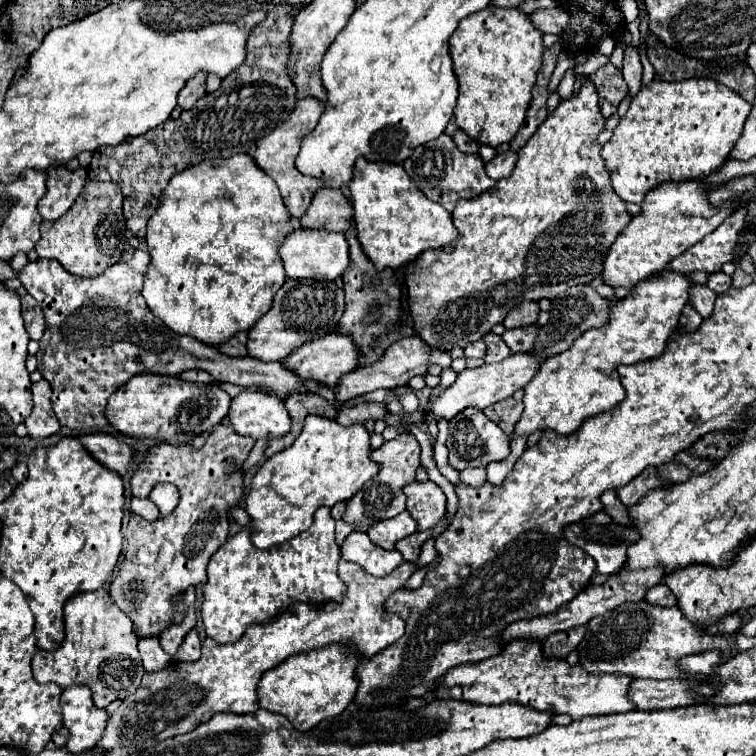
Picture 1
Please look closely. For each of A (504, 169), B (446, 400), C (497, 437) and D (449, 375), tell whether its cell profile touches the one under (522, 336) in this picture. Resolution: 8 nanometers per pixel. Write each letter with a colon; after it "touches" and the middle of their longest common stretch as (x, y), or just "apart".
A: apart
B: touches (520, 350)
C: apart
D: apart

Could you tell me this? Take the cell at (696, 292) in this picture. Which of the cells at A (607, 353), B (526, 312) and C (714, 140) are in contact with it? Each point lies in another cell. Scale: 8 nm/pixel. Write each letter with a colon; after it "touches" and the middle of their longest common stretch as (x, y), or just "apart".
A: touches (688, 291)
B: apart
C: apart

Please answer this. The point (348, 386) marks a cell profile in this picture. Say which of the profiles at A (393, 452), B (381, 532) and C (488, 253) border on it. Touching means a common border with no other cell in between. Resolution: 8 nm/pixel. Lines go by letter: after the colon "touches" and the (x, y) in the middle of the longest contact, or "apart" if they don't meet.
A: apart
B: apart
C: touches (422, 340)

